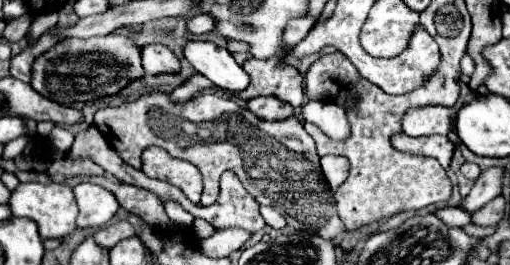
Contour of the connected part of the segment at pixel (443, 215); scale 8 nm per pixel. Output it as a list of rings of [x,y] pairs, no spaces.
[[[445,207],[437,211],[437,217],[449,225],[449,227],[465,227],[467,223],[471,223],[471,213],[465,213],[459,207]]]

